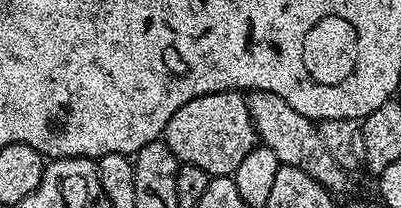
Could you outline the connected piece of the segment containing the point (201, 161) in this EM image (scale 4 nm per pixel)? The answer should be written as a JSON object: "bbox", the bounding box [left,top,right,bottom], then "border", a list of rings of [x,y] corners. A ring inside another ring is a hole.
{"bbox":[163,92,258,177],"border":[[[240,92],[212,93],[191,99],[171,115],[163,140],[182,165],[203,167],[210,177],[227,177],[258,144],[257,129],[249,117],[248,100]]]}

